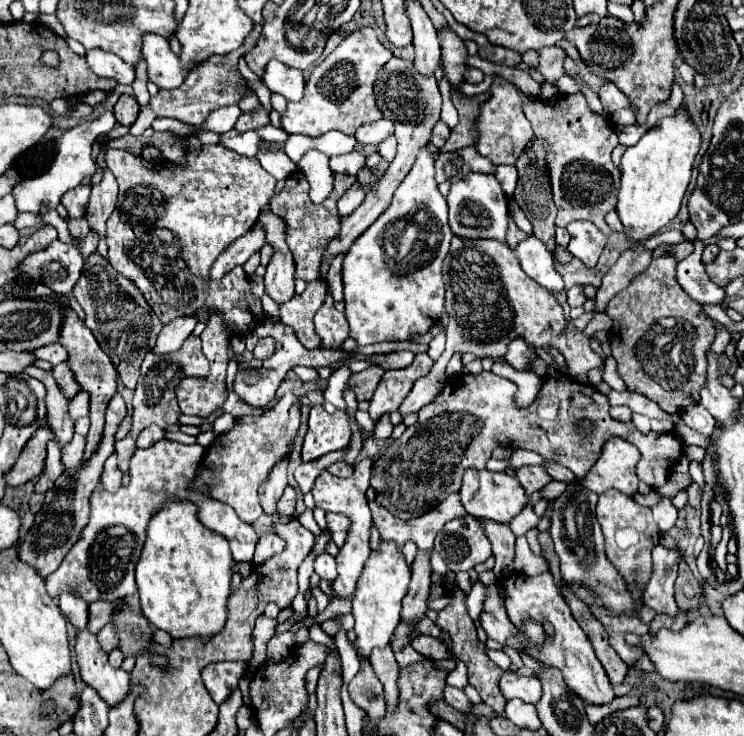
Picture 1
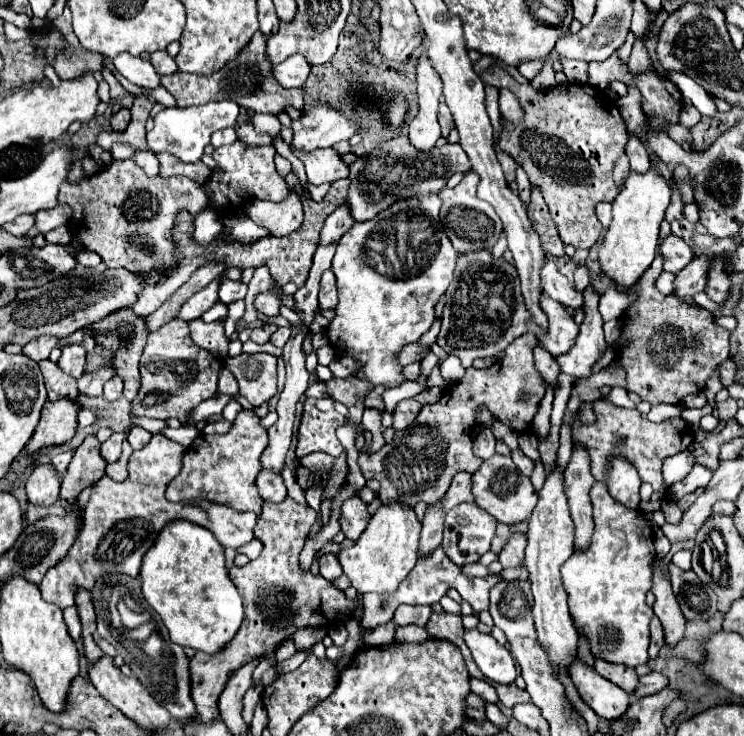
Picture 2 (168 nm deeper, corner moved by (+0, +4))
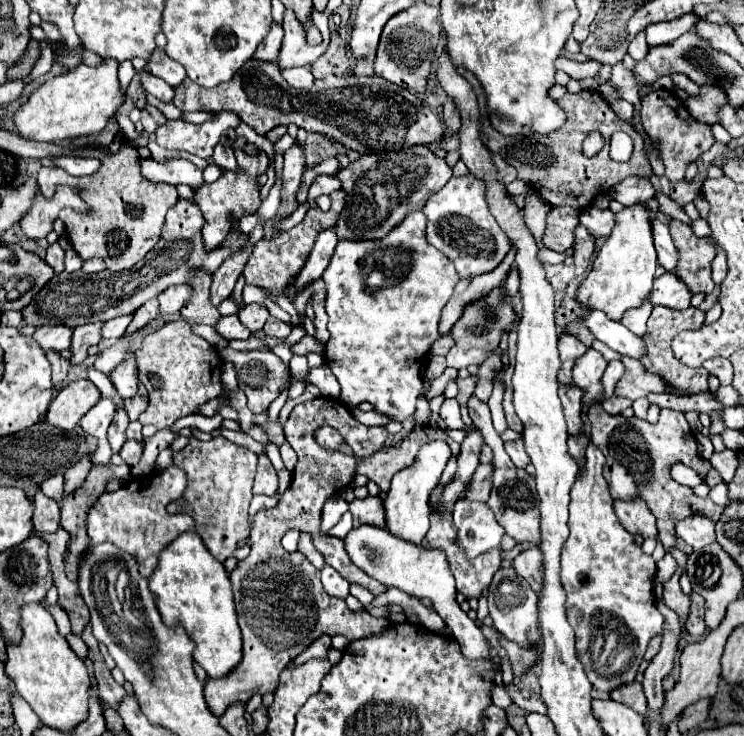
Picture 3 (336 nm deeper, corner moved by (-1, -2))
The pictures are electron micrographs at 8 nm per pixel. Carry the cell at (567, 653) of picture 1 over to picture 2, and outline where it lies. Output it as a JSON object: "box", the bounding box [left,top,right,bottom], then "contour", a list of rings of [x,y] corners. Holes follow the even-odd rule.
{"box":[569,658,631,720],"contour":[[[575,658],[575,664],[571,664],[569,676],[577,686],[583,702],[591,706],[603,720],[619,718],[631,704],[629,694],[623,692],[623,688],[599,676],[593,666],[581,662],[579,658]]]}

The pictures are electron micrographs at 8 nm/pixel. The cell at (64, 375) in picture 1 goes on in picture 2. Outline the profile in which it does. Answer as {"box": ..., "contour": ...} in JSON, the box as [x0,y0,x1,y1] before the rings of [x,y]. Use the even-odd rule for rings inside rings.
{"box":[57,346,85,378],"contour":[[[65,346],[57,364],[69,376],[79,378],[85,372],[85,348],[83,346]]]}

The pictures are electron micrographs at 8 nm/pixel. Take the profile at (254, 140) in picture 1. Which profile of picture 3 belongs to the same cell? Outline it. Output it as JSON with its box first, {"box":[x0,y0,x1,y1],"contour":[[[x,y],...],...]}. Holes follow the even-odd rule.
{"box":[308,174,340,200],"contour":[[[322,174],[320,178],[314,180],[314,184],[308,190],[308,200],[316,200],[322,194],[332,194],[334,190],[340,190],[340,182],[334,176]]]}

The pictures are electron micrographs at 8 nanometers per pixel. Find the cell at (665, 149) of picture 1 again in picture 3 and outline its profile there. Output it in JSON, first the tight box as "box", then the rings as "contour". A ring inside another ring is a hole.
{"box":[576,204,656,320],"contour":[[[634,204],[616,214],[616,228],[610,238],[600,248],[590,274],[584,278],[576,290],[576,302],[584,310],[602,310],[612,320],[622,320],[622,314],[630,308],[640,308],[644,298],[652,292],[654,270],[656,270],[656,250],[652,244],[652,212]]]}

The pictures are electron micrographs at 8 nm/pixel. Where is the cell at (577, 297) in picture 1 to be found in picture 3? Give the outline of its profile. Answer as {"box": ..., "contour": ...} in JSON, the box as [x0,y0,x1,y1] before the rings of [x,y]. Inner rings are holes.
{"box":[574,224,596,276],"contour":[[[582,224],[576,226],[576,234],[574,234],[574,268],[576,268],[576,276],[582,276],[588,268],[590,256],[594,252],[594,242],[596,238],[590,234],[590,230]]]}

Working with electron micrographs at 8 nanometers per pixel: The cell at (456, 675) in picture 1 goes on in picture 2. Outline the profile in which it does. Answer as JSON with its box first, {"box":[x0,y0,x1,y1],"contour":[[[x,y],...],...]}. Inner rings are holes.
{"box":[395,626,431,644],"contour":[[[399,626],[395,640],[401,644],[405,644],[405,642],[407,644],[421,644],[421,642],[431,640],[431,636],[425,632],[425,628],[419,628],[419,626]]]}

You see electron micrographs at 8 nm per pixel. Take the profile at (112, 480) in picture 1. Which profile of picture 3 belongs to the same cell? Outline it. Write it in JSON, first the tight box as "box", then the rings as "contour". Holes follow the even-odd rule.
{"box":[108,408,128,454],"contour":[[[120,408],[114,414],[114,420],[108,428],[108,440],[110,440],[110,446],[112,446],[114,454],[118,454],[122,444],[126,442],[126,428],[128,428],[128,414],[124,412],[124,408]]]}

